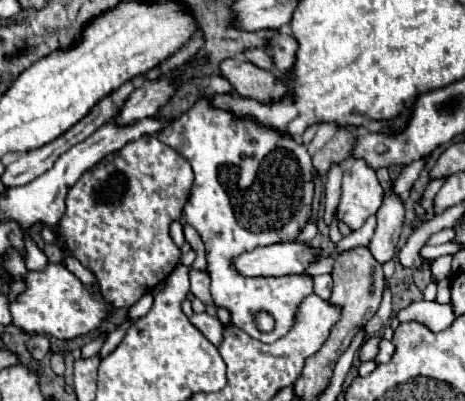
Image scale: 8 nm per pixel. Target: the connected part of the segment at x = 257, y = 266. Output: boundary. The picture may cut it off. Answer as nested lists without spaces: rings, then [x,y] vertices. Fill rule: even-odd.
[[[284,242],[272,246],[258,246],[252,252],[244,252],[236,256],[230,264],[240,276],[286,276],[286,274],[302,274],[314,260],[318,260],[318,250],[300,242]]]

